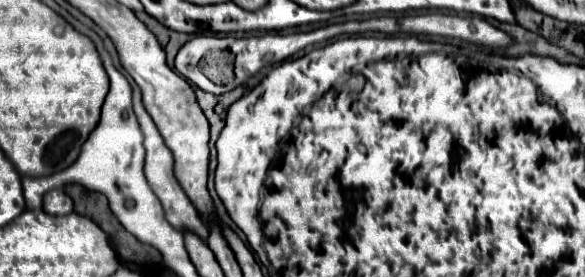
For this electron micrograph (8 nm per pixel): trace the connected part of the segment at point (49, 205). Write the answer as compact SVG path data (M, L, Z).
M52 189L44 195L44 211L52 215L64 215L72 211L72 199L62 189Z

